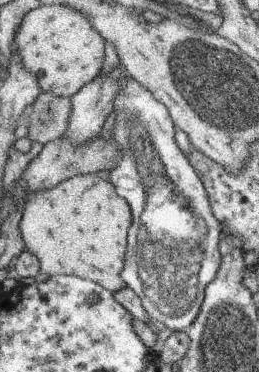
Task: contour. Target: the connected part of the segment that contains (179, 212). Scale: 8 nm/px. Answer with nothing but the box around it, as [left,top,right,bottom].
[108,75,221,331]

